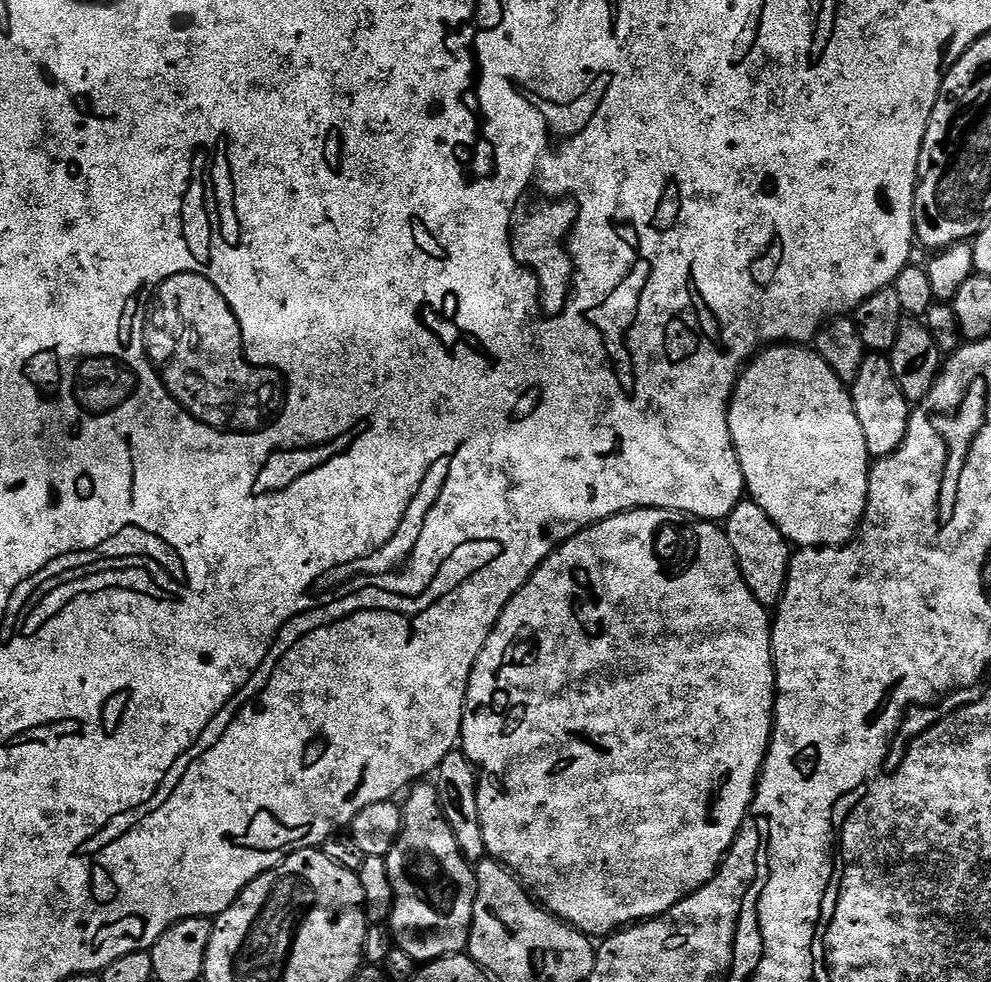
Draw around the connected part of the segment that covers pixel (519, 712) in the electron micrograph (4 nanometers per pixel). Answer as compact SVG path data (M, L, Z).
M635 508L633 512L619 512L617 516L591 524L589 528L584 528L574 538L561 544L555 552L550 553L540 563L536 573L518 589L512 601L504 608L498 622L492 627L490 638L486 638L486 646L482 646L482 654L478 654L476 665L470 674L468 693L464 699L464 721L460 727L460 744L465 758L476 767L478 773L478 822L482 822L482 838L486 838L486 853L491 859L504 865L543 907L589 938L607 938L629 925L653 920L654 917L670 911L675 904L682 902L690 894L697 892L704 884L711 882L719 872L724 857L728 855L745 818L748 817L748 808L756 795L756 782L760 779L760 769L763 768L764 758L768 755L768 743L772 740L775 711L776 668L772 665L770 612L761 606L754 594L750 594L750 586L746 586L742 578L736 555L728 541L727 531L719 523L689 518L678 512L667 512L665 508Z

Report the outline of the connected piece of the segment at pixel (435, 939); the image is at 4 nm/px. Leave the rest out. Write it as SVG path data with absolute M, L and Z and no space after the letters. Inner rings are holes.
M417 783L407 796L408 801L403 801L402 804L400 833L386 857L390 882L396 895L390 927L395 947L406 950L406 954L410 954L410 958L417 962L431 962L444 956L455 956L467 949L474 918L476 873L473 865L462 854L458 838L454 838L454 832L450 830L450 824L442 814L435 783Z

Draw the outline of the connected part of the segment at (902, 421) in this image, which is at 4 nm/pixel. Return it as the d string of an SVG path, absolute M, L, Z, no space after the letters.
M884 354L865 355L862 370L858 370L858 378L850 385L850 391L854 414L862 425L862 434L866 434L869 457L879 458L894 454L894 450L898 450L898 446L902 446L906 438L910 402L902 394L894 378L891 359Z

